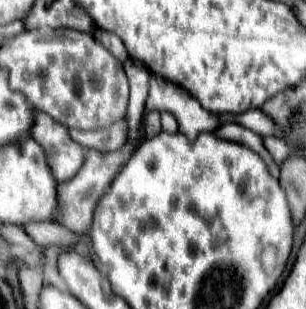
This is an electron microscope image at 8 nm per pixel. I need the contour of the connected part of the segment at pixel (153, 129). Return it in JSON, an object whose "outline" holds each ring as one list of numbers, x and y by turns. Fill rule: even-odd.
{"outline":[[150,111,146,115,146,137,154,137,162,133,162,125,160,125,160,113,158,111]]}

